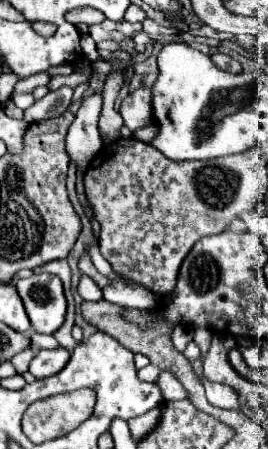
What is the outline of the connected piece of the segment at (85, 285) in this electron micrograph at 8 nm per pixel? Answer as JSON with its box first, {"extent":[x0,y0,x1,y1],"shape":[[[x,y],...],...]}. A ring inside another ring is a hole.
{"extent":[78,275,103,302],"shape":[[[86,275],[80,279],[78,293],[85,301],[96,302],[103,298],[102,290]]]}

